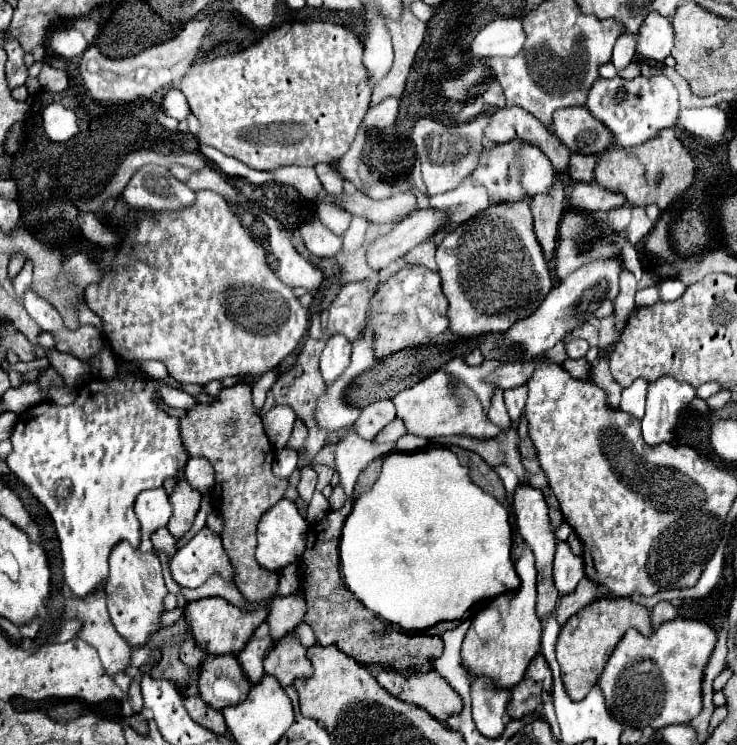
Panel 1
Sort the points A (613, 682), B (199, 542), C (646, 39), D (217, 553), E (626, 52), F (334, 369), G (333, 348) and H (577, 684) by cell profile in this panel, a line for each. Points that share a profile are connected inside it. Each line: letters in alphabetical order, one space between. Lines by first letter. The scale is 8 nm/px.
A
B D
C
E
F G
H

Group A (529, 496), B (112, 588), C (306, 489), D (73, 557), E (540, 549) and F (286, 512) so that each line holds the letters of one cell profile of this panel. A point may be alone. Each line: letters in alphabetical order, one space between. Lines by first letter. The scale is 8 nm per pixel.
A E
B
C
D
F

